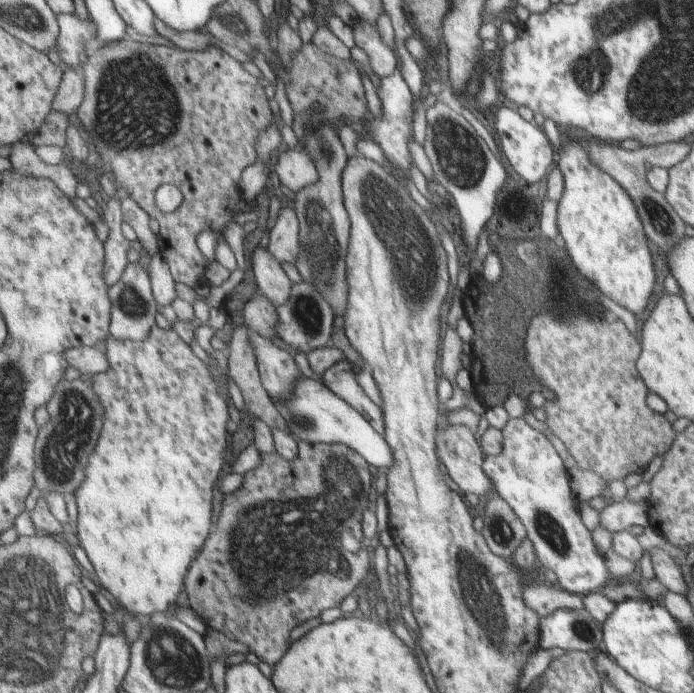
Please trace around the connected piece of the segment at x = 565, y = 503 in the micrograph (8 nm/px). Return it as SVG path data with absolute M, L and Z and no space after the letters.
M521 418L507 419L500 430L502 434L501 452L495 456L487 456L481 462L481 470L491 480L493 492L499 495L511 507L519 522L523 524L527 539L531 542L534 556L545 570L551 570L557 578L559 587L564 591L585 595L600 590L608 584L609 572L605 568L603 557L593 546L593 540L589 536L589 530L583 526L577 510L575 510L575 496L569 490L567 472L561 464L561 458L551 446L551 440L543 436L525 423Z

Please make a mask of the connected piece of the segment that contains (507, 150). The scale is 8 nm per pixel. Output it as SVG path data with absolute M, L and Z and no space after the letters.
M502 103L497 109L493 115L493 126L501 145L501 153L505 156L512 174L523 179L527 184L539 182L543 176L548 176L553 168L553 150L551 150L545 134L535 124L525 122L506 103Z

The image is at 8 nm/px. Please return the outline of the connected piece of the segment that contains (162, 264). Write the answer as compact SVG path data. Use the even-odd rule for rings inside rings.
M158 252L150 256L148 264L150 291L155 303L159 306L171 304L176 297L174 273L167 266L164 256Z

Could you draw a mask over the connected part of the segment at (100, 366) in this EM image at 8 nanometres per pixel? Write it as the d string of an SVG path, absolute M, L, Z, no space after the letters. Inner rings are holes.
M103 345L68 349L64 357L69 362L69 366L77 368L81 374L95 376L109 370L109 360L105 356Z

